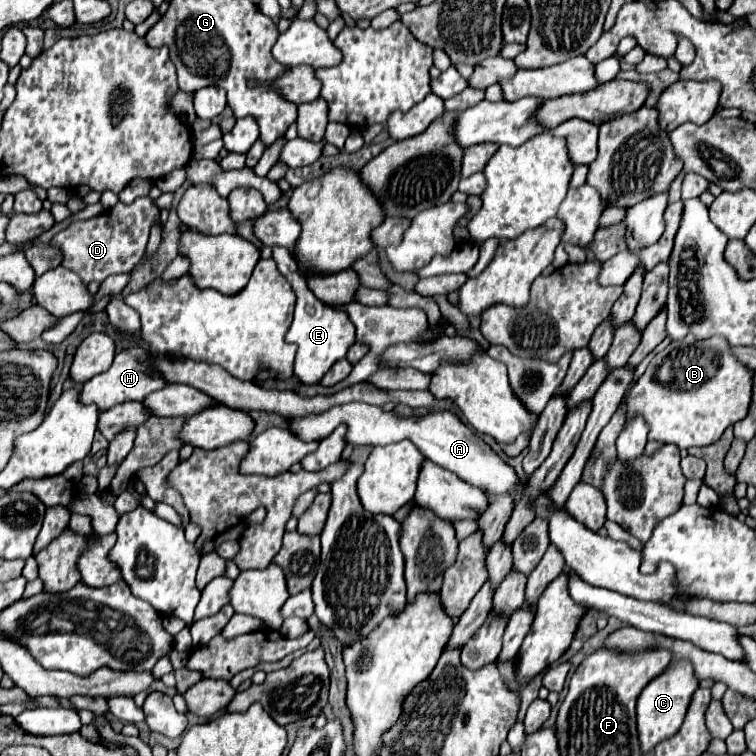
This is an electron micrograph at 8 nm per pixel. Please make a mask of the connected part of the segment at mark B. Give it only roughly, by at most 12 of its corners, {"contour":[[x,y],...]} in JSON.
{"contour":[[726,338],[670,342],[632,386],[650,440],[708,446],[752,372]]}

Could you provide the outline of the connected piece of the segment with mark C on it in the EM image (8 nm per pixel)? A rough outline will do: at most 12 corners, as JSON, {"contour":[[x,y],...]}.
{"contour":[[672,662],[638,698],[644,754],[672,738],[698,688],[690,662]]}

